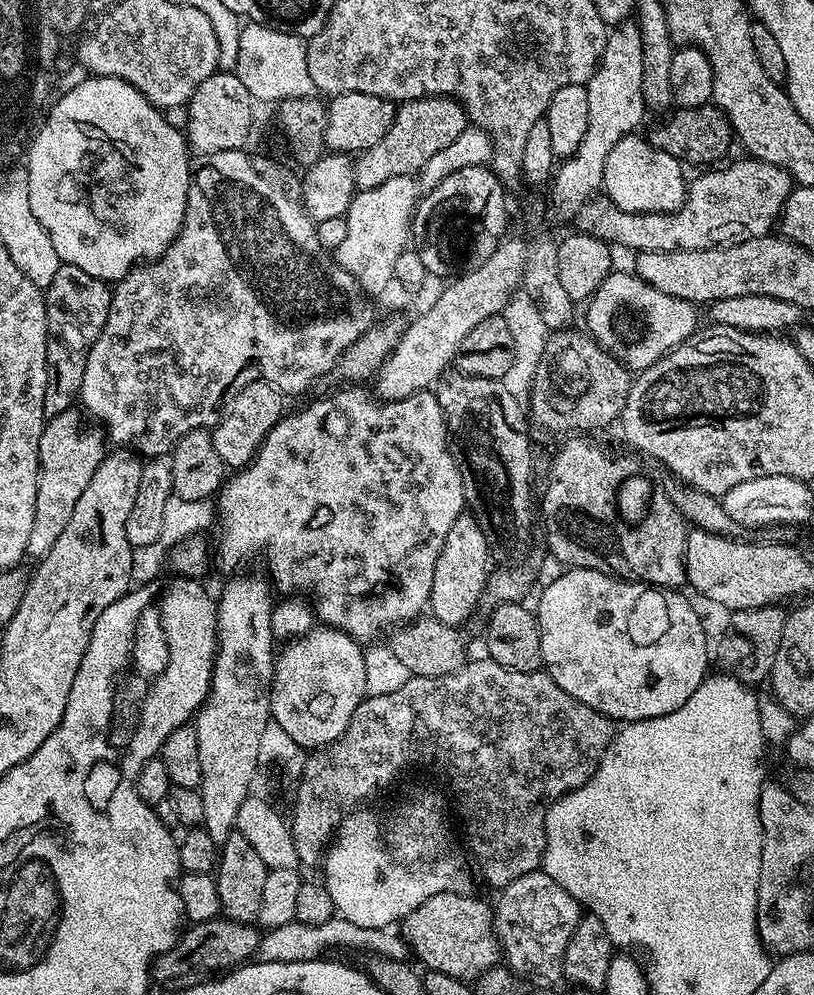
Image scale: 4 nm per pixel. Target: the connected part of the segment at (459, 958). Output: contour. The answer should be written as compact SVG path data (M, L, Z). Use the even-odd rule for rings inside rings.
M443 892L426 898L402 921L402 935L408 946L424 962L425 969L467 977L468 968L484 960L492 952L494 944L494 912L484 900L473 894Z

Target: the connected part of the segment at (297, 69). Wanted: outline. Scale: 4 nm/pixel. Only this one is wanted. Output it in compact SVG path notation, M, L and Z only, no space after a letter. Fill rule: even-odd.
M248 22L240 29L238 62L234 71L253 101L298 99L316 92L314 78L308 73L307 53L305 37L297 36L295 31L268 22Z

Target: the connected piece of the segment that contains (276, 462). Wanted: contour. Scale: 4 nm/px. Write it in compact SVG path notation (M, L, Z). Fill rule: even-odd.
M435 391L416 392L413 396L385 403L383 407L384 409L380 412L380 429L369 440L367 430L360 428L359 422L356 421L356 415L360 412L360 408L356 404L347 408L346 405L339 404L336 400L316 400L305 412L289 411L281 416L280 421L270 430L270 434L266 434L266 438L253 460L235 474L229 475L218 493L220 541L216 544L216 556L220 559L221 570L228 572L227 574L235 573L239 569L236 567L239 566L240 560L246 559L248 555L256 556L259 552L265 551L264 556L268 559L268 568L272 571L270 580L277 589L280 587L282 591L288 592L284 594L300 592L303 588L308 592L313 592L316 595L314 612L319 623L329 628L338 628L359 642L375 641L379 637L376 635L383 628L391 629L393 626L410 622L429 607L435 562L442 552L446 534L466 508L464 506L464 496L466 500L464 476L460 472L459 463L450 447L448 422L444 418L444 411L438 402ZM352 584L364 592L376 591L380 596L352 596Z

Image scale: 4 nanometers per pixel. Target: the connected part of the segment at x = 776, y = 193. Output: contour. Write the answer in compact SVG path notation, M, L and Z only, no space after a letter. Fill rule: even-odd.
M743 159L720 166L725 168L701 171L704 173L687 185L683 201L675 210L625 210L607 198L601 198L597 204L585 203L580 216L580 224L584 227L581 229L605 242L646 252L718 248L751 240L754 236L769 235L779 221L794 181L785 168L762 160Z

